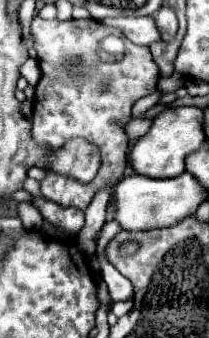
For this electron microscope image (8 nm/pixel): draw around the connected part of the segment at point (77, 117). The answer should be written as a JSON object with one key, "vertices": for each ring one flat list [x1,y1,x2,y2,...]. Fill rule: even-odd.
{"vertices":[[39,16,33,18,31,24,31,34,33,34,33,46,37,50,37,62,41,68,41,80,35,86,35,106,33,106,33,140,39,146,49,146,53,150,63,148,65,142,71,138,83,138,99,148,101,154,101,168,95,176,95,180,81,184,79,180,73,180,69,176,57,174,53,170,45,170,45,176,41,180,41,194,61,206,73,206,85,210,93,196,107,186,115,186,125,172,127,166,127,152,129,152,129,140,127,134,123,132,121,124,125,124,131,116,133,104,155,92,157,80,159,80,159,66,155,64,151,50,147,46,137,46,129,42,117,28,107,28,101,26,97,20,43,20],[107,36,117,36,123,40,123,52,121,54,107,54,103,50,103,56,99,56,99,42,103,42]]}

